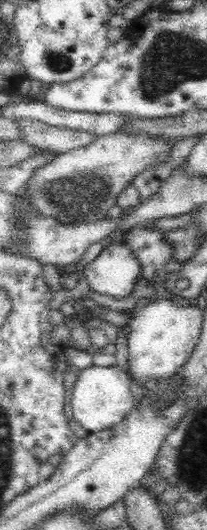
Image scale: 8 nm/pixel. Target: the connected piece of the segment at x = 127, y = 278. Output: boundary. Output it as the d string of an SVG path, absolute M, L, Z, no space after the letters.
M121 242L98 251L95 260L81 268L90 290L106 294L108 298L128 298L143 277L135 251Z

